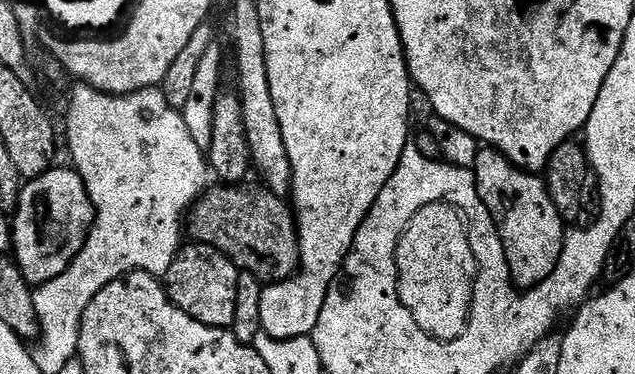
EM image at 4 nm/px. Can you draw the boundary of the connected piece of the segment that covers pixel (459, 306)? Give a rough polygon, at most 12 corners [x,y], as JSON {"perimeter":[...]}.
{"perimeter":[[446,203],[418,209],[398,241],[398,297],[418,329],[462,337],[477,269]]}

